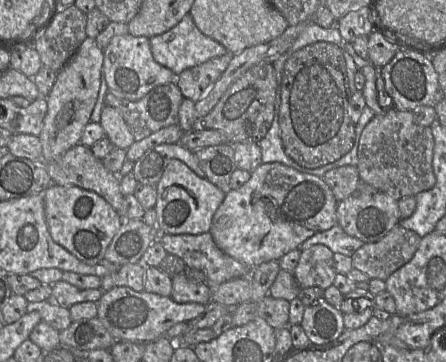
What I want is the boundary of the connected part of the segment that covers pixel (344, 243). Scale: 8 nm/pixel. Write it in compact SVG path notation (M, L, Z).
M336 224L328 230L311 236L300 244L297 249L302 249L303 251L314 244L323 244L333 253L341 253L351 257L364 242L348 235L338 224Z

